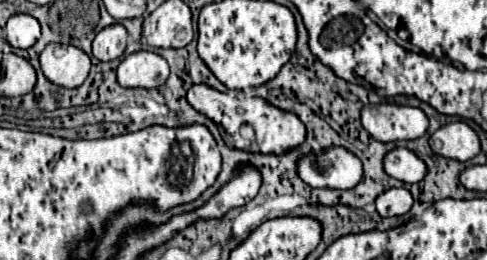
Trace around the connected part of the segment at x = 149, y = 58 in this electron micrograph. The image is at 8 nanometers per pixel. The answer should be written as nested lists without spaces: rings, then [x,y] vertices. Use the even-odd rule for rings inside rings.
[[[150,51],[132,53],[118,65],[118,83],[122,87],[158,89],[166,83],[168,75],[166,59]]]

